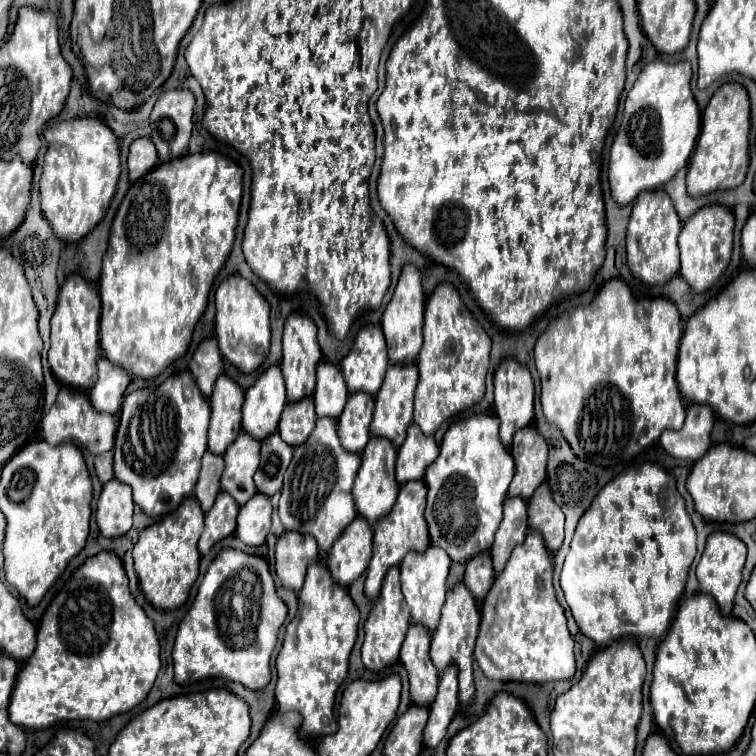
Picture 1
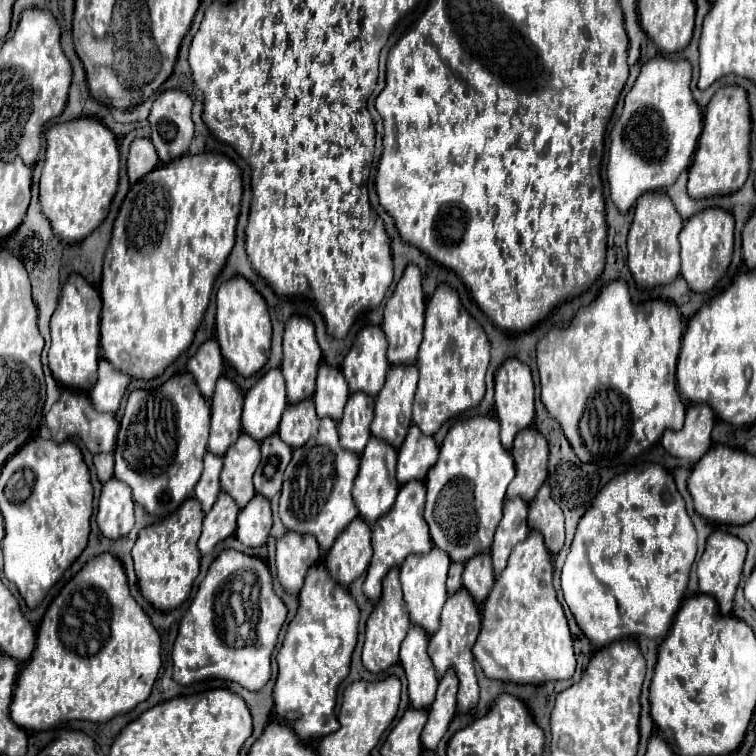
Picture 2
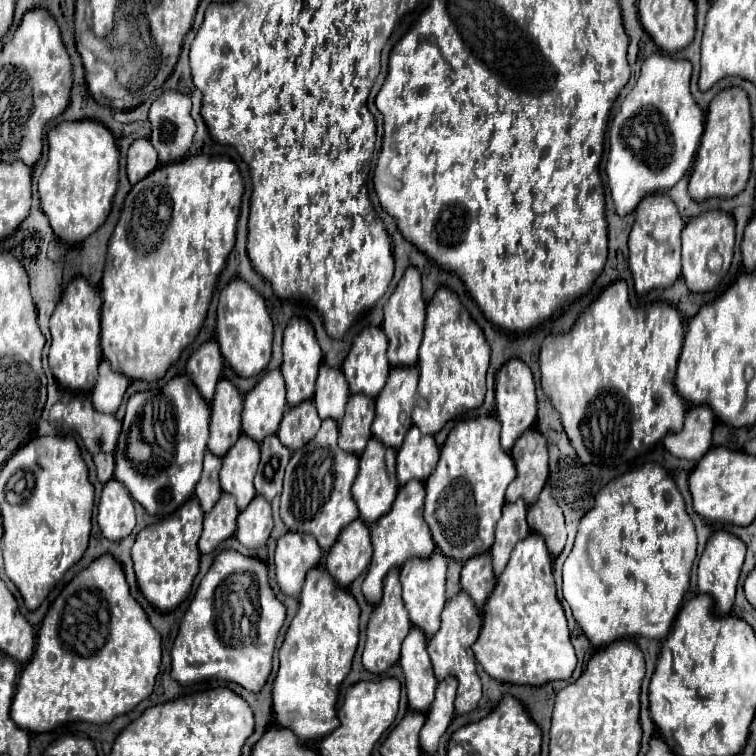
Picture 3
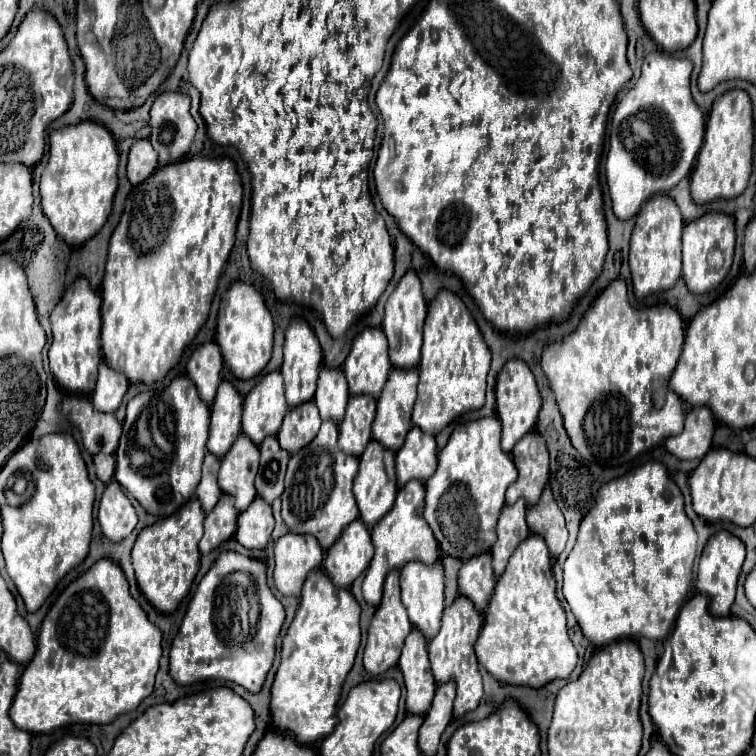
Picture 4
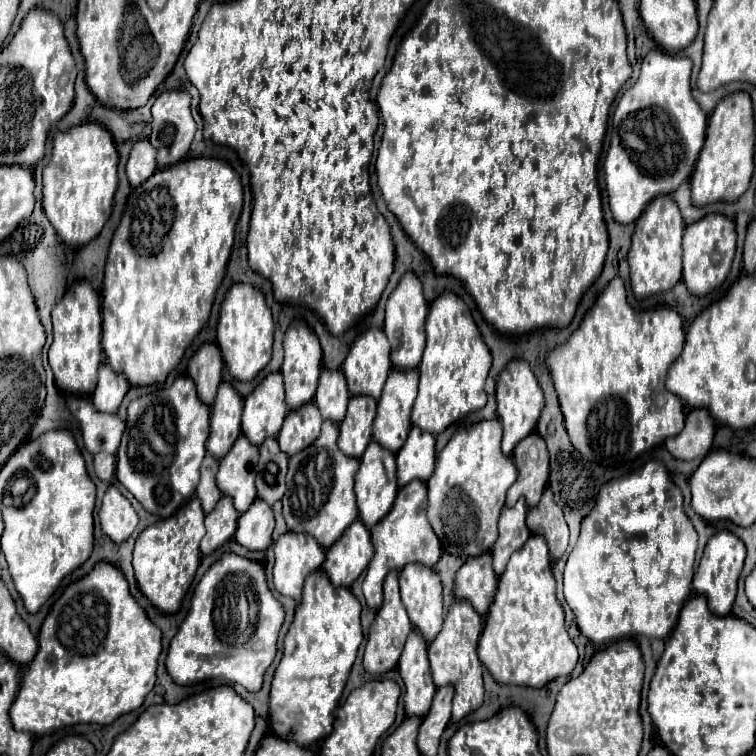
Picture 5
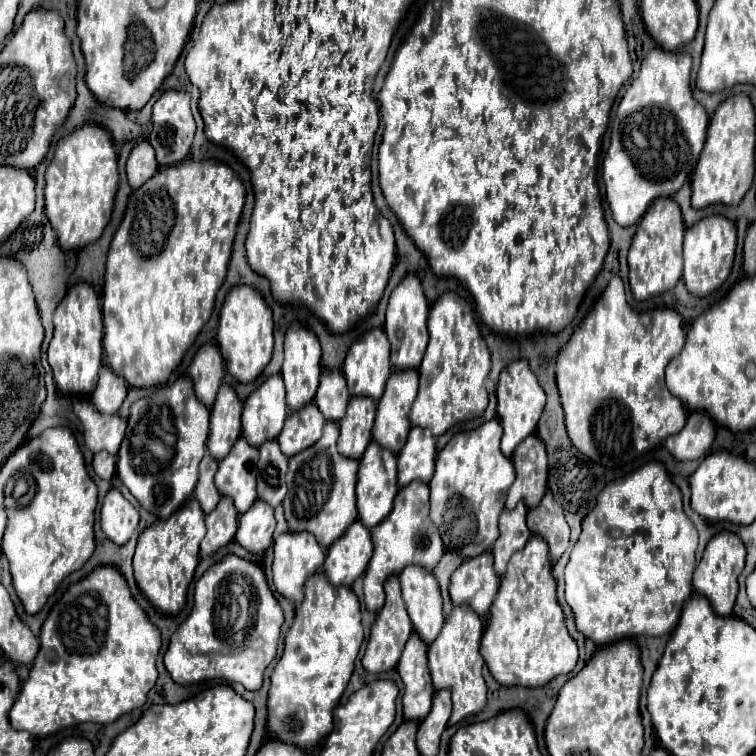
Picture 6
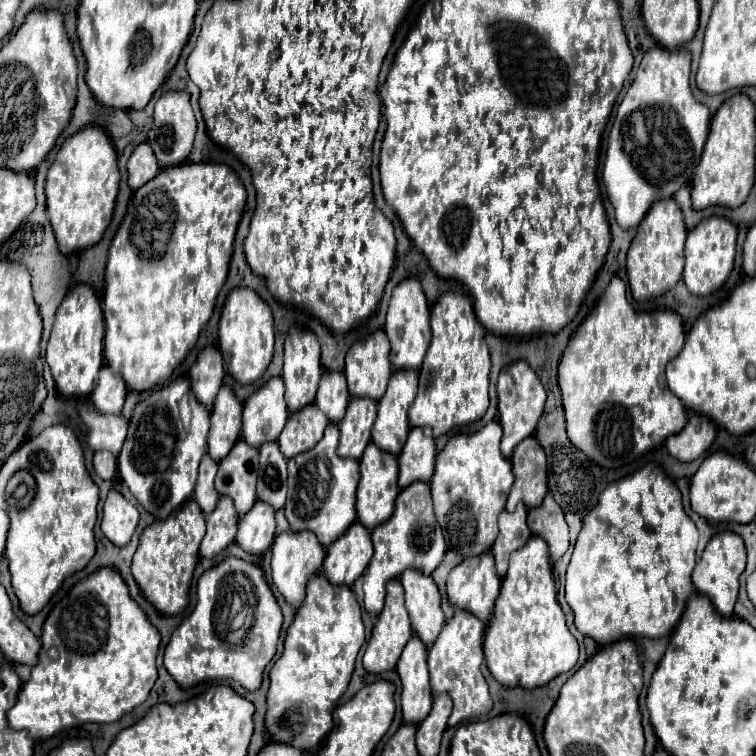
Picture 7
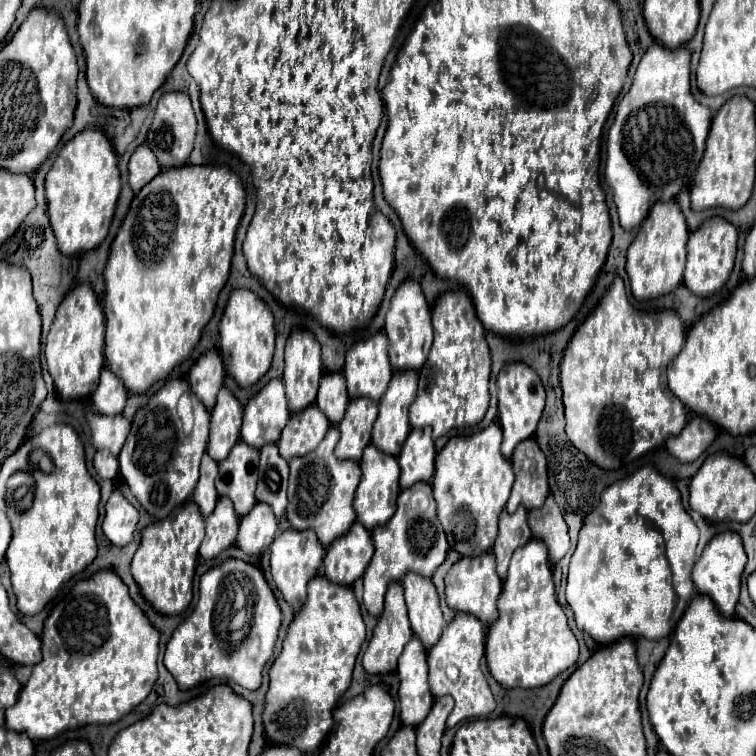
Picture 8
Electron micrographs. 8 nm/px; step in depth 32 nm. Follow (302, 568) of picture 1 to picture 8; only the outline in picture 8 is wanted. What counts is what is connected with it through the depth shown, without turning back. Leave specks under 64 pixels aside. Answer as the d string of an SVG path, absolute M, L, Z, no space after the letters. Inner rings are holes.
M284 530L276 540L270 544L270 564L272 564L272 578L276 588L282 592L284 600L294 608L300 610L306 602L306 584L310 578L318 574L318 568L322 566L324 548L310 530Z

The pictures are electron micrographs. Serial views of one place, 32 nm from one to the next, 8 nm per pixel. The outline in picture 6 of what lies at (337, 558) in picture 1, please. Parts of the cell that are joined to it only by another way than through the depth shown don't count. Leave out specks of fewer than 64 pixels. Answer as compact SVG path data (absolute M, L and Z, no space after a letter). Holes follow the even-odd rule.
M356 520L344 536L340 536L326 554L324 574L334 586L352 586L352 582L362 576L372 556L370 530Z

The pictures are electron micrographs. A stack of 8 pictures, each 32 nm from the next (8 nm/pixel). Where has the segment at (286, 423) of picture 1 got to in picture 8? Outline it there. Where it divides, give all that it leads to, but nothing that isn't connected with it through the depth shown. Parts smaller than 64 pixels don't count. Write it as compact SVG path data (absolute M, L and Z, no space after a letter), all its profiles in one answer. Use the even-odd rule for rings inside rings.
M316 404L308 406L302 412L292 414L286 428L282 430L282 438L278 440L280 456L286 460L302 454L306 456L306 452L312 452L320 444L328 428L330 422L318 410Z

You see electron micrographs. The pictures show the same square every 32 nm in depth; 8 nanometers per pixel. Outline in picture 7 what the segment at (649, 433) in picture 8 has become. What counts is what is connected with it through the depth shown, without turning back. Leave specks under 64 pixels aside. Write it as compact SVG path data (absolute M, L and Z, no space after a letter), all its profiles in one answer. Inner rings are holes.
M614 276L596 308L586 316L584 324L572 334L560 364L558 384L566 412L566 432L570 442L602 468L620 468L640 454L662 446L666 436L686 426L686 410L682 402L666 388L664 368L678 356L685 343L682 318L670 309L636 312L624 294L624 282Z

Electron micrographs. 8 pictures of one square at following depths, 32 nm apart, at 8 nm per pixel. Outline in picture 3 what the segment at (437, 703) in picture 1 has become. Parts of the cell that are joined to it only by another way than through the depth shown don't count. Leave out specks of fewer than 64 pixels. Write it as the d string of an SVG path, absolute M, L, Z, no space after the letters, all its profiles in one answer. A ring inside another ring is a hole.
M448 676L436 688L436 698L434 698L434 702L426 714L426 724L422 726L422 732L420 732L420 748L426 754L436 752L440 736L446 732L448 724L454 718L456 686L458 686L458 682L452 676Z

